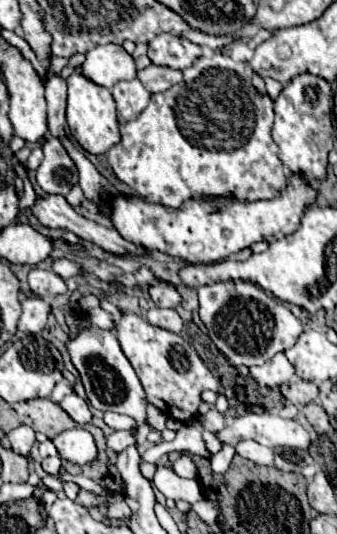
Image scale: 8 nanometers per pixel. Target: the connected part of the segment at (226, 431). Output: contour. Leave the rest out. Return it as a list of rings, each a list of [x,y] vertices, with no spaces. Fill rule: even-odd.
[[[247,413],[243,417],[237,417],[233,425],[217,431],[217,439],[231,447],[235,447],[243,439],[255,439],[267,447],[307,449],[311,445],[309,433],[297,421],[281,419],[271,413]]]

